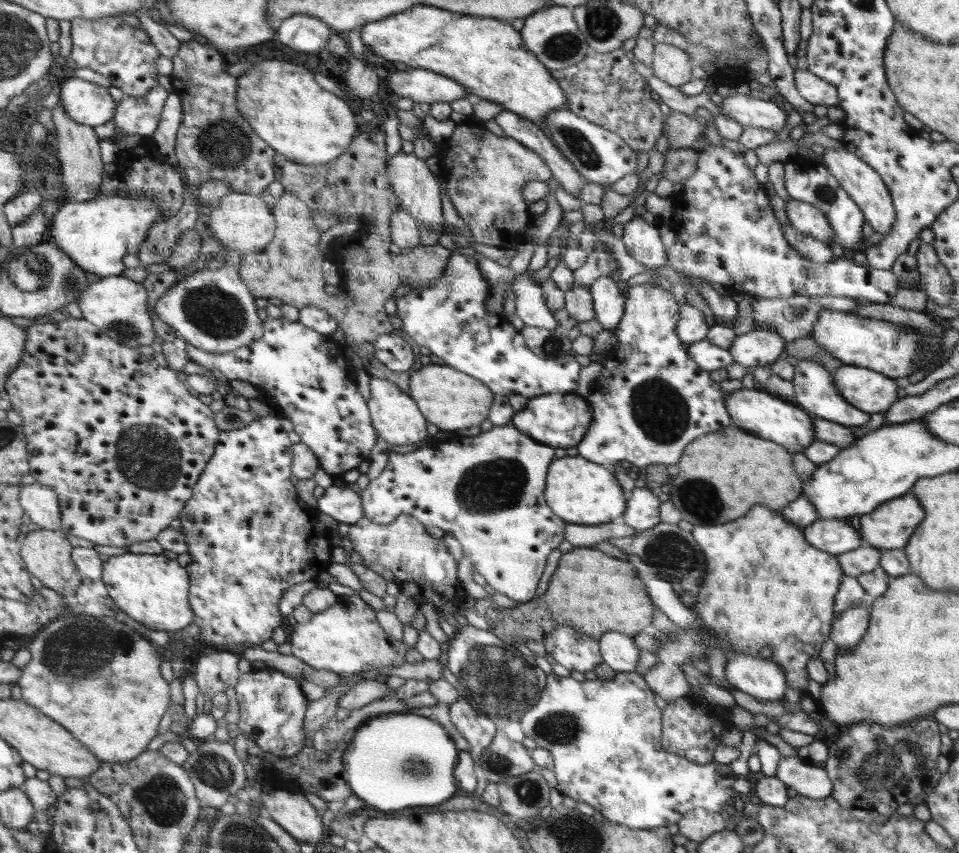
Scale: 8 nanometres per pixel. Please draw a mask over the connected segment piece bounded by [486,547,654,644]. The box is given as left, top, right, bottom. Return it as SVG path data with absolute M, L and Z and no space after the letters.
M575 547L562 554L558 569L542 595L512 608L489 608L486 613L496 623L493 634L511 644L526 643L530 639L540 642L545 630L561 626L584 632L595 640L611 631L633 637L652 622L654 614L652 600L642 581L636 578L633 565L602 554L596 548Z

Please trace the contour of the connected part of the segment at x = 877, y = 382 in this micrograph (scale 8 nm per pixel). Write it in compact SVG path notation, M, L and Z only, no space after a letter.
M843 364L833 375L838 392L850 404L871 414L889 410L902 385L870 368Z

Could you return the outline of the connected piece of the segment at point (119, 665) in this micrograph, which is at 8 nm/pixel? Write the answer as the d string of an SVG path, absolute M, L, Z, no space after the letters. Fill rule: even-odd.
M86 611L81 614L68 612L35 636L26 647L32 659L23 668L23 675L18 682L23 699L68 727L104 762L134 761L148 750L152 740L160 734L164 714L169 712L173 703L172 688L170 681L164 677L163 658L156 650L157 647L151 640L146 640L143 634L136 632L136 628L110 616L100 620ZM86 616L90 618L90 634L84 620Z

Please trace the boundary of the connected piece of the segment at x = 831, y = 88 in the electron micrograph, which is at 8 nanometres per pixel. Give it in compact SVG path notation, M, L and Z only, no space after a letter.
M808 69L794 70L794 80L798 94L814 105L823 104L827 107L837 106L840 96L837 94L837 85L816 76Z

